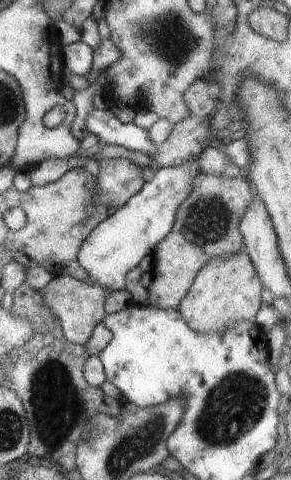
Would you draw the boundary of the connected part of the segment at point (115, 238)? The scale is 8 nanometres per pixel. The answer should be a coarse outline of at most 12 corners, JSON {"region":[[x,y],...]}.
{"region":[[199,163],[158,168],[78,252],[91,282],[127,273],[171,232]]}

